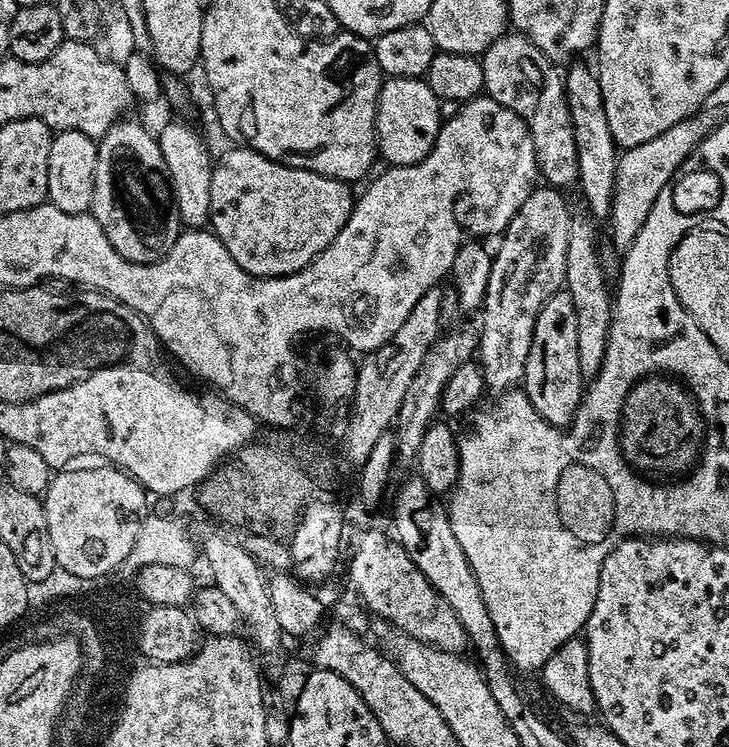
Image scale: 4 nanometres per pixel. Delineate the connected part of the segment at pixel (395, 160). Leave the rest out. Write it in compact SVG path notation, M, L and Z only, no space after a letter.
M411 76L385 79L376 103L376 146L378 156L388 166L401 168L422 162L440 133L440 99L430 90L427 79Z

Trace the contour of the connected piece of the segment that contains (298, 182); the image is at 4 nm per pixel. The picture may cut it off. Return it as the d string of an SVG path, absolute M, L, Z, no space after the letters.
M229 147L224 157L219 157L210 178L211 231L230 250L230 258L255 276L289 276L305 268L320 252L334 242L338 230L346 226L352 213L354 192L343 180L335 180L310 170L291 168L278 160L268 160L253 148Z

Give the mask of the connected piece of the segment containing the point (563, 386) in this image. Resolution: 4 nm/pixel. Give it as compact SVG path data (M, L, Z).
M565 290L555 292L545 302L538 322L534 322L534 338L530 342L530 358L526 358L522 391L530 398L534 410L555 428L567 429L576 416L580 398L586 391L586 379L579 372L574 303Z

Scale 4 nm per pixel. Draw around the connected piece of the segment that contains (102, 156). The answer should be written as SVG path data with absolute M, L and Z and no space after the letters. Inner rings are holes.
M128 119L117 120L106 135L99 137L90 215L98 222L98 226L102 226L102 234L110 238L110 246L114 246L114 250L118 250L122 258L130 262L149 264L161 260L170 251L176 239L180 237L182 225L172 197L172 183L168 181L168 171L162 158L159 139L153 133L151 136L138 121Z

